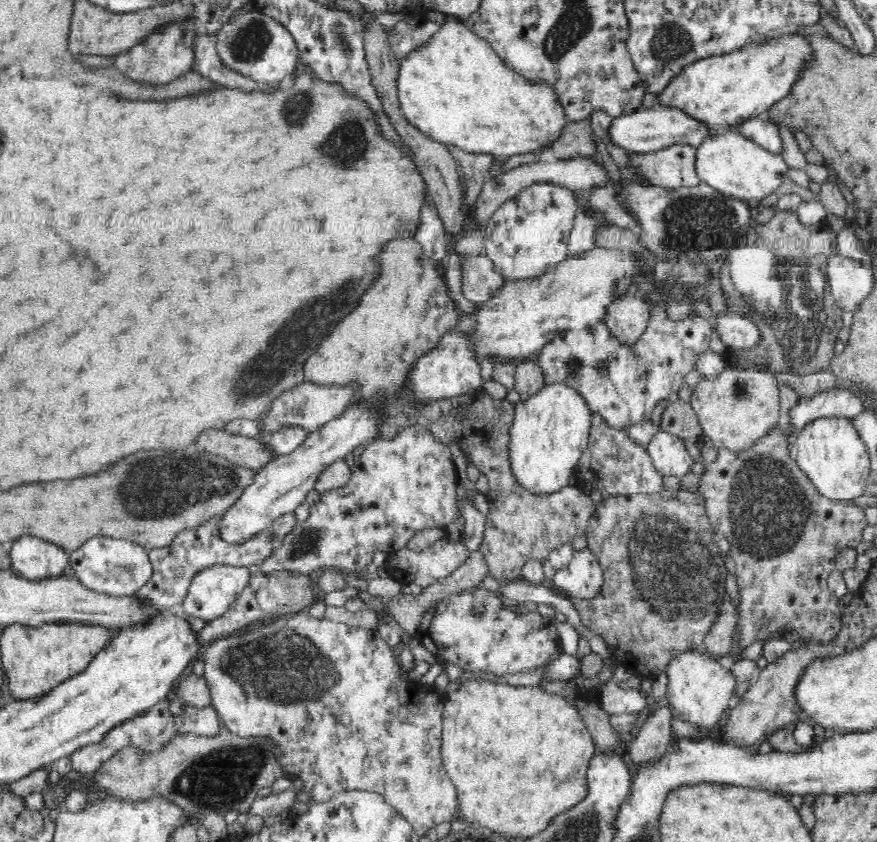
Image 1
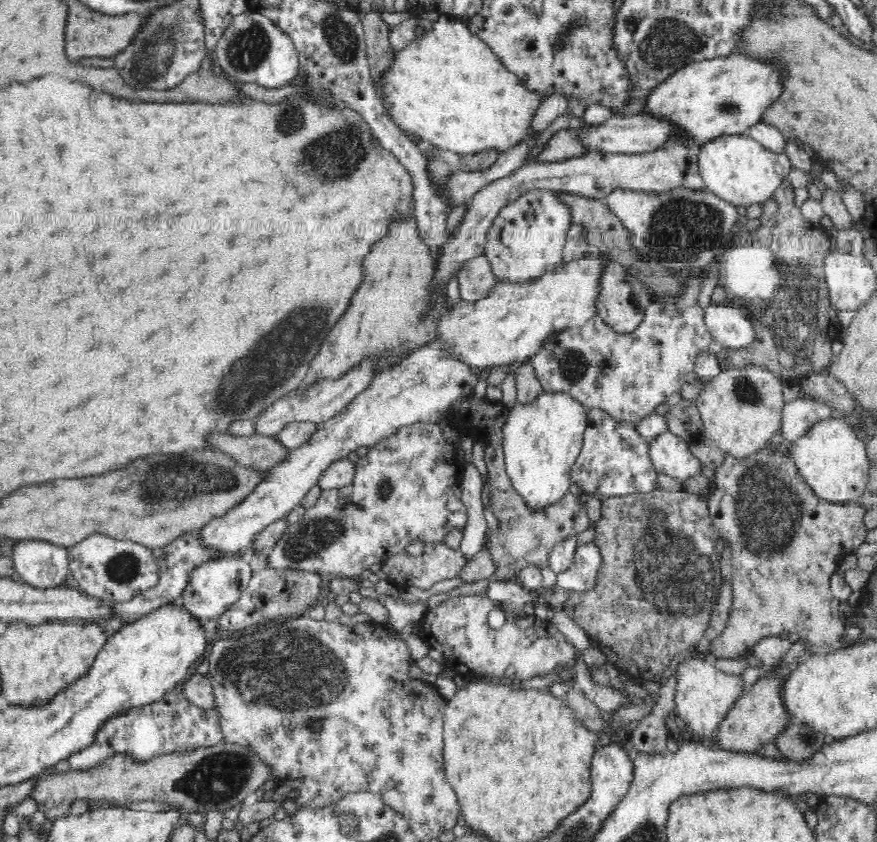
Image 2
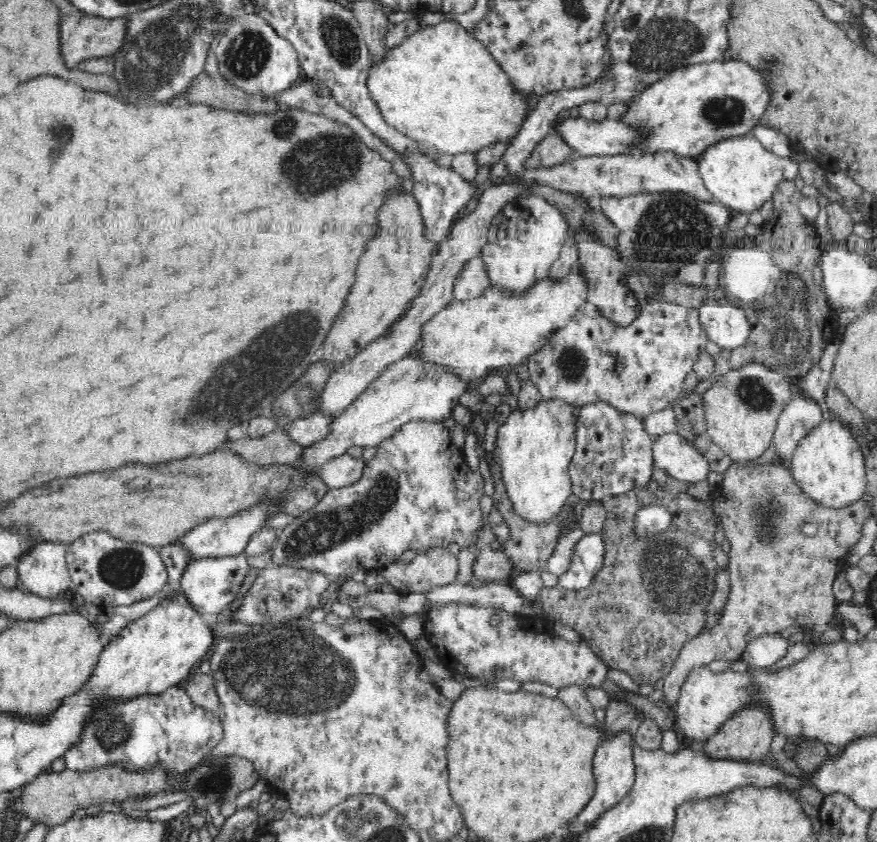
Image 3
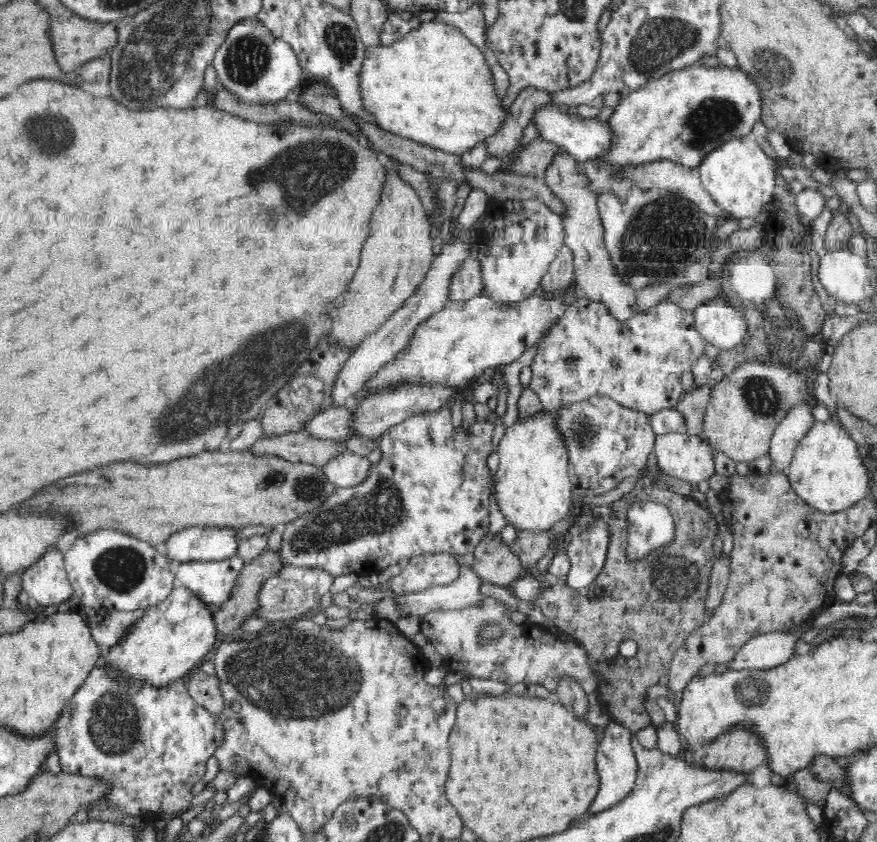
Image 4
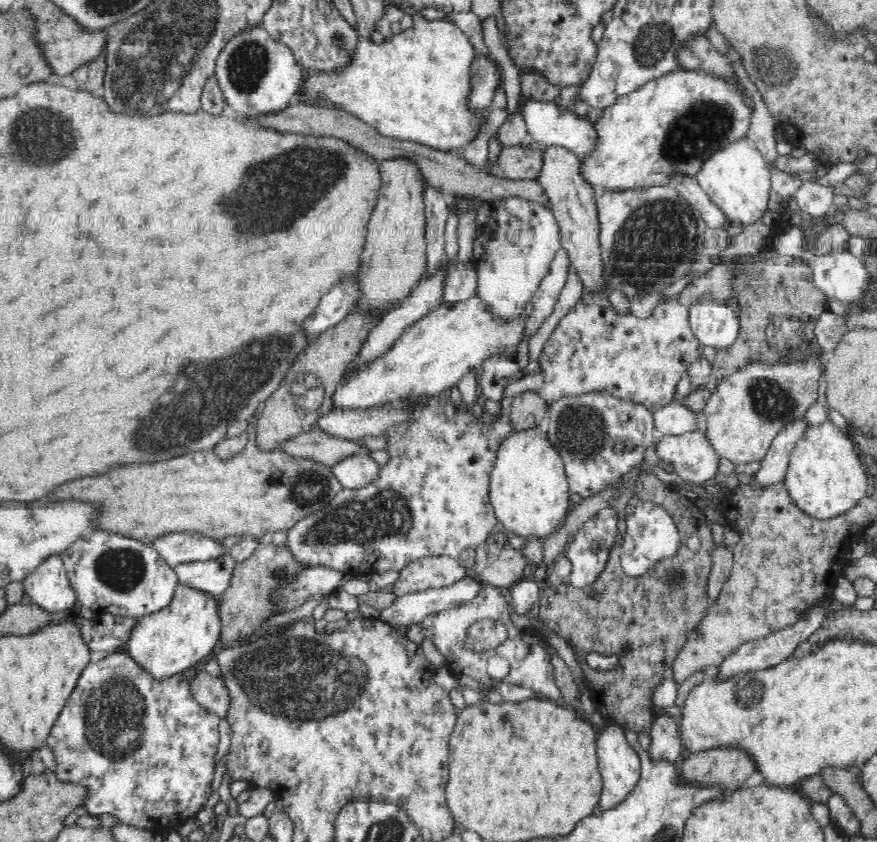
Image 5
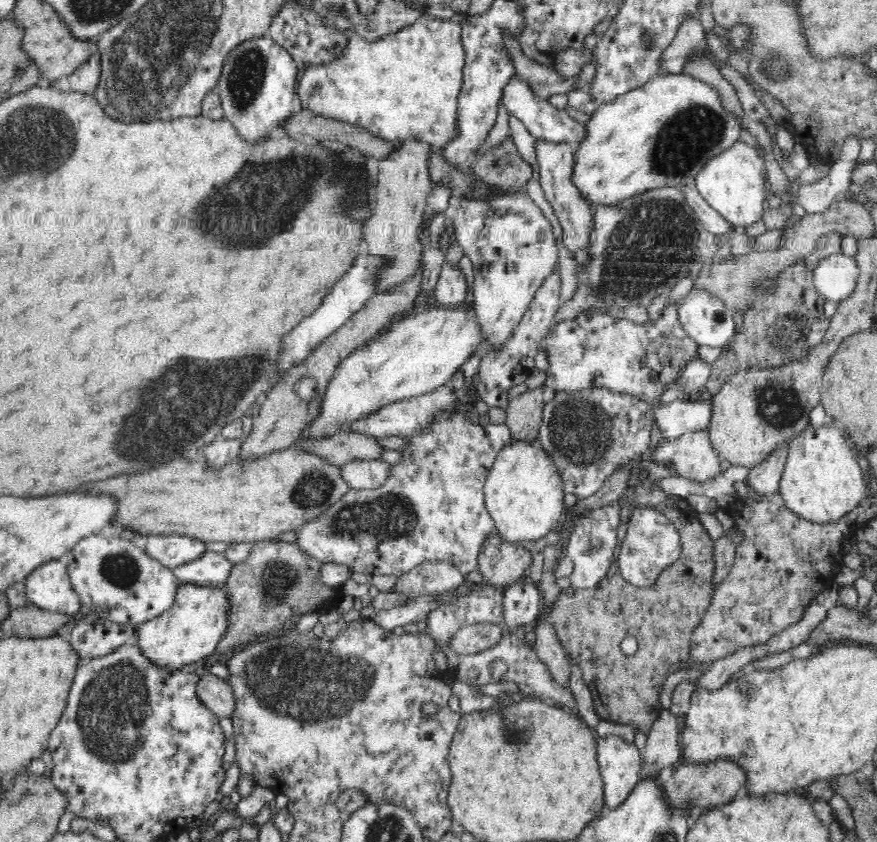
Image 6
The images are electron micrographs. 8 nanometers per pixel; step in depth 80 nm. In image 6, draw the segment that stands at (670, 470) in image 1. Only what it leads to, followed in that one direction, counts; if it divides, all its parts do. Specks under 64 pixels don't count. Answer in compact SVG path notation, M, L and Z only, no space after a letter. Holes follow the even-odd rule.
M707 430L692 431L675 439L667 439L655 448L651 457L651 462L656 464L672 463L676 469L676 476L699 483L712 480L720 474L721 460L722 458L712 446Z

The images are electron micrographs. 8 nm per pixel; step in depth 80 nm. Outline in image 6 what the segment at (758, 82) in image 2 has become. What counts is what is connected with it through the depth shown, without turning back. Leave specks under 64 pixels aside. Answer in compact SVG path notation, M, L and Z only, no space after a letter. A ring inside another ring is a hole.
M684 72L658 75L646 82L645 85L640 86L640 88L636 88L636 90L632 90L632 92L617 96L612 102L608 102L608 104L602 104L600 108L596 109L591 114L590 120L586 123L588 138L582 142L580 147L575 149L576 166L574 166L573 179L578 187L582 189L583 195L586 195L586 198L590 198L591 202L594 203L594 206L598 206L598 204L620 202L620 200L628 198L628 196L642 194L645 190L653 188L692 185L695 182L696 175L710 159L730 148L736 141L745 139L743 138L745 125L744 116L740 118L740 115L734 113L734 111L730 109L726 109L726 106L722 105L722 95L712 83Z

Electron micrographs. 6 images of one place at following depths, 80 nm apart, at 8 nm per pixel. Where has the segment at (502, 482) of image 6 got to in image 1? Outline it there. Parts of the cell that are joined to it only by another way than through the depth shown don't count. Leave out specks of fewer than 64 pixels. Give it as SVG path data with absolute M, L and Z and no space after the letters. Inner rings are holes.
M570 383L545 384L525 401L515 404L514 424L510 428L512 473L526 489L534 493L551 493L566 486L576 473L577 464L588 448L593 412L582 393Z

